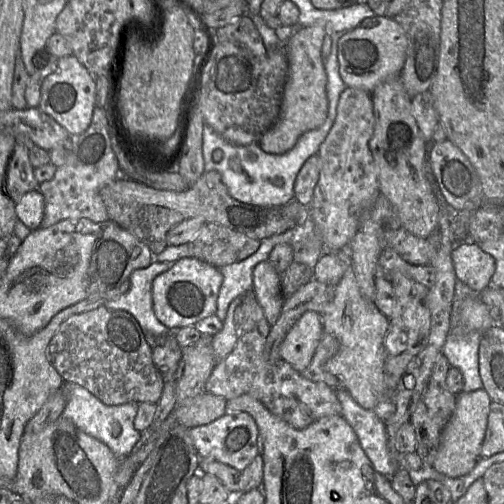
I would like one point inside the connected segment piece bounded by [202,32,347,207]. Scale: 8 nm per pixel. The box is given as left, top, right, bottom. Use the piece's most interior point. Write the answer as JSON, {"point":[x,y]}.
{"point":[248,172]}

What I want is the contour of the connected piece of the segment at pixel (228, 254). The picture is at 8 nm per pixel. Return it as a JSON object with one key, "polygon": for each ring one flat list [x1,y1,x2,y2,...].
{"polygon":[[205,223,188,243,191,257,215,267,240,262,260,247,261,240,215,223]]}

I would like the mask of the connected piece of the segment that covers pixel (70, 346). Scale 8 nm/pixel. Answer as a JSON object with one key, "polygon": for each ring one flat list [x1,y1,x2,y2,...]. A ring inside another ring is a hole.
{"polygon":[[100,306,66,319,50,340,47,355,65,383,80,385,104,404,113,406,128,402,158,402,164,380,153,363,152,351,153,348,147,343,143,330,133,315,123,310,111,310,106,306]]}

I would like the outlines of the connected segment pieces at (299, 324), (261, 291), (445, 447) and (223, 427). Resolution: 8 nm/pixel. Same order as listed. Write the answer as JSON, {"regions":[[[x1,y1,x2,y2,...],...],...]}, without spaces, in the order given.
{"regions":[[[304,312,282,342,281,358,296,371,304,371,309,366,323,333,322,314]],[[268,260,254,267,253,292,272,327,280,317,285,298,281,291,280,274]],[[484,388,457,394,456,406,442,431,440,446,434,460,434,469,450,478,467,475,480,459,492,400]],[[230,412,215,421,189,428,189,435,200,458,210,458,243,471,258,454,259,429,246,412]]]}

